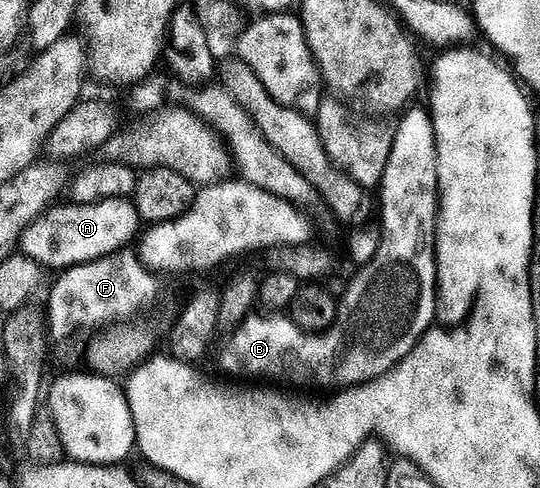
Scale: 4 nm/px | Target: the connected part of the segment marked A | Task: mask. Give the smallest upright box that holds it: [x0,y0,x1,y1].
[21,200,141,270]

